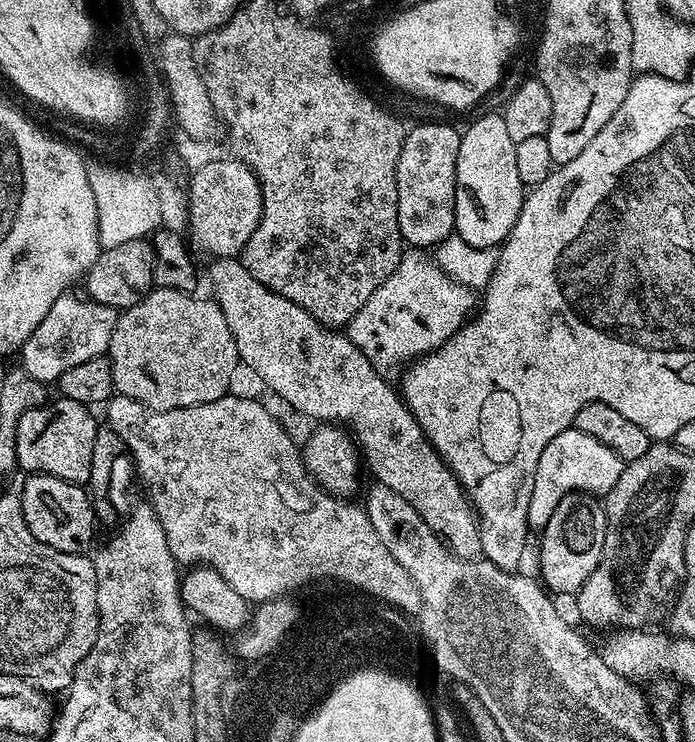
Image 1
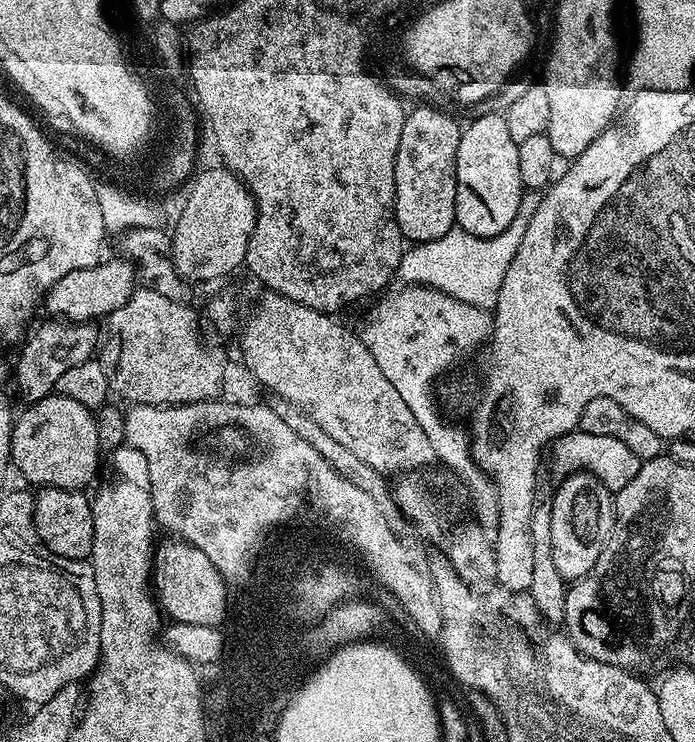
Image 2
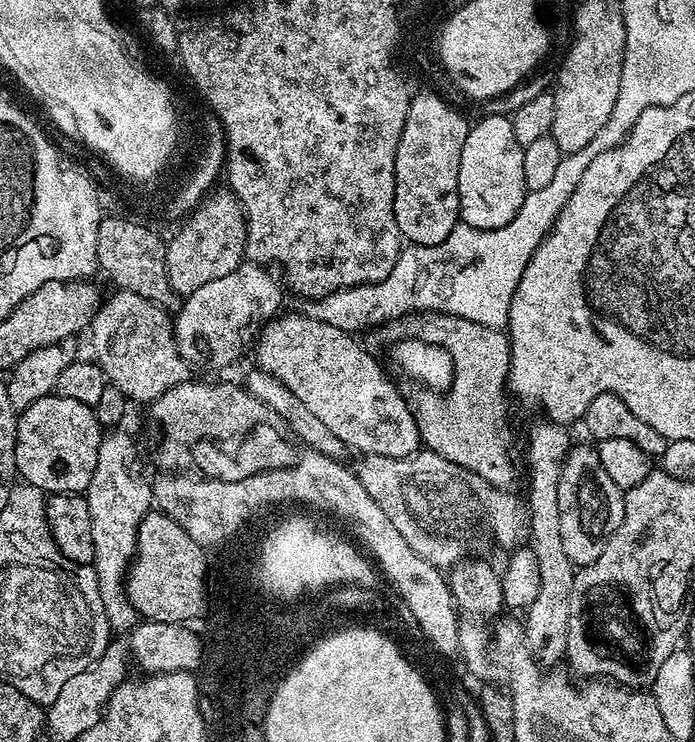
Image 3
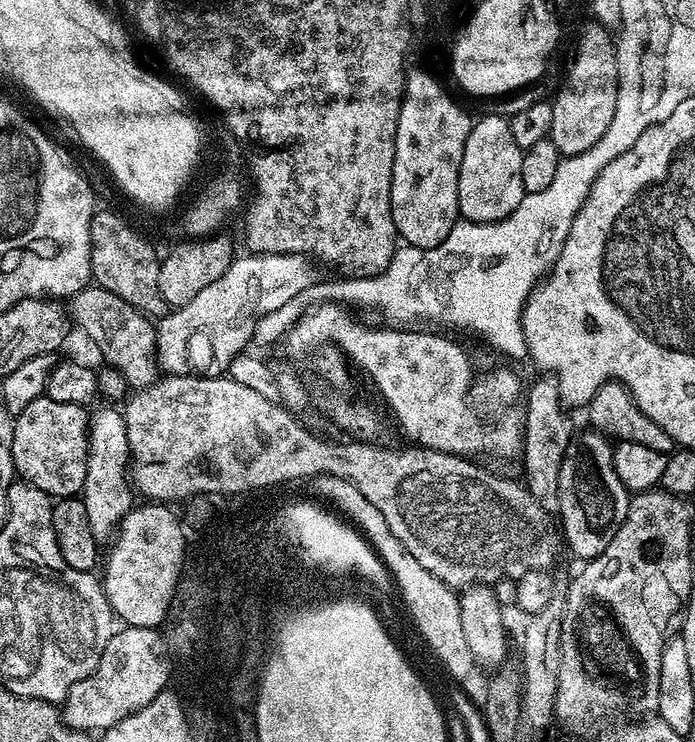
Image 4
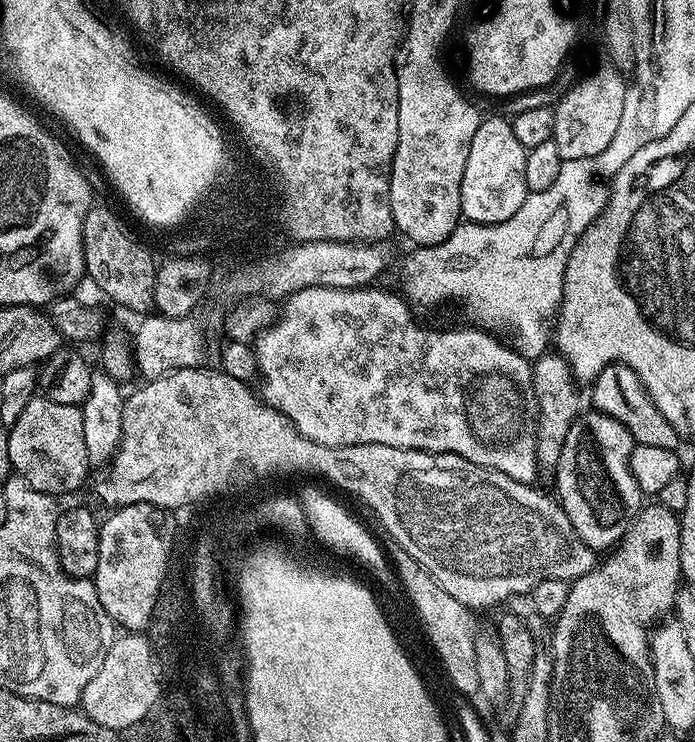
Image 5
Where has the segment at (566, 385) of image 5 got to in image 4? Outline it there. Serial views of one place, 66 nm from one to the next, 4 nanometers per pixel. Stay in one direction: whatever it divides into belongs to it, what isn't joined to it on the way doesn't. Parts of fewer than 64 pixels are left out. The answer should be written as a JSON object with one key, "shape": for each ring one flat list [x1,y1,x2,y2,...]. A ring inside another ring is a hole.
{"shape":[[544,374,539,377,526,392,523,483,532,497,546,509,549,514,559,513,560,495,558,478,562,474,562,462,574,439,572,420,568,417,569,409,560,398,560,383,555,376]]}

